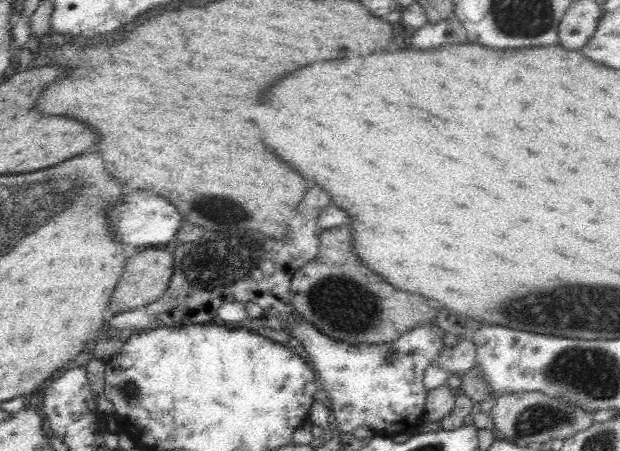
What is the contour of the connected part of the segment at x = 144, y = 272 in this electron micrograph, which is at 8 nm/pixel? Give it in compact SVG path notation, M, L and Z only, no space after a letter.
M155 247L132 255L126 260L126 265L125 272L110 298L110 316L148 307L152 302L159 300L168 289L174 274L173 255Z

